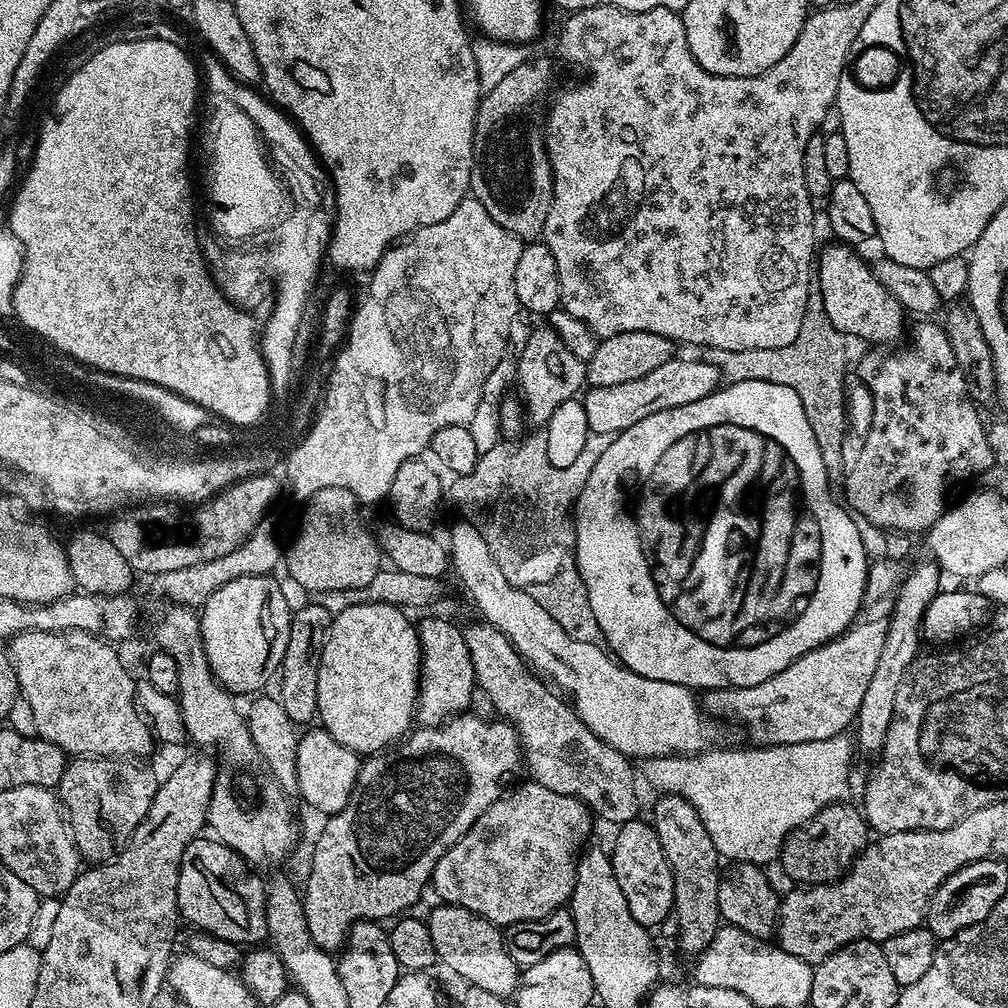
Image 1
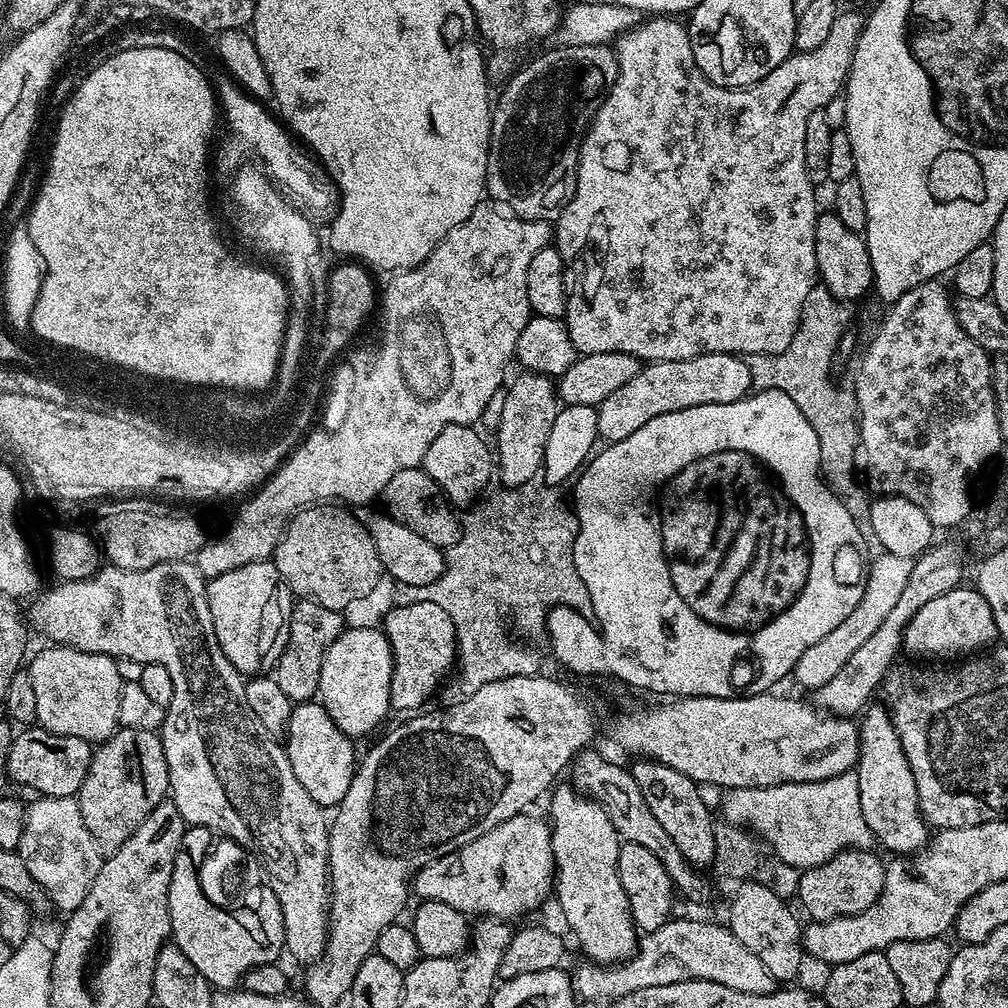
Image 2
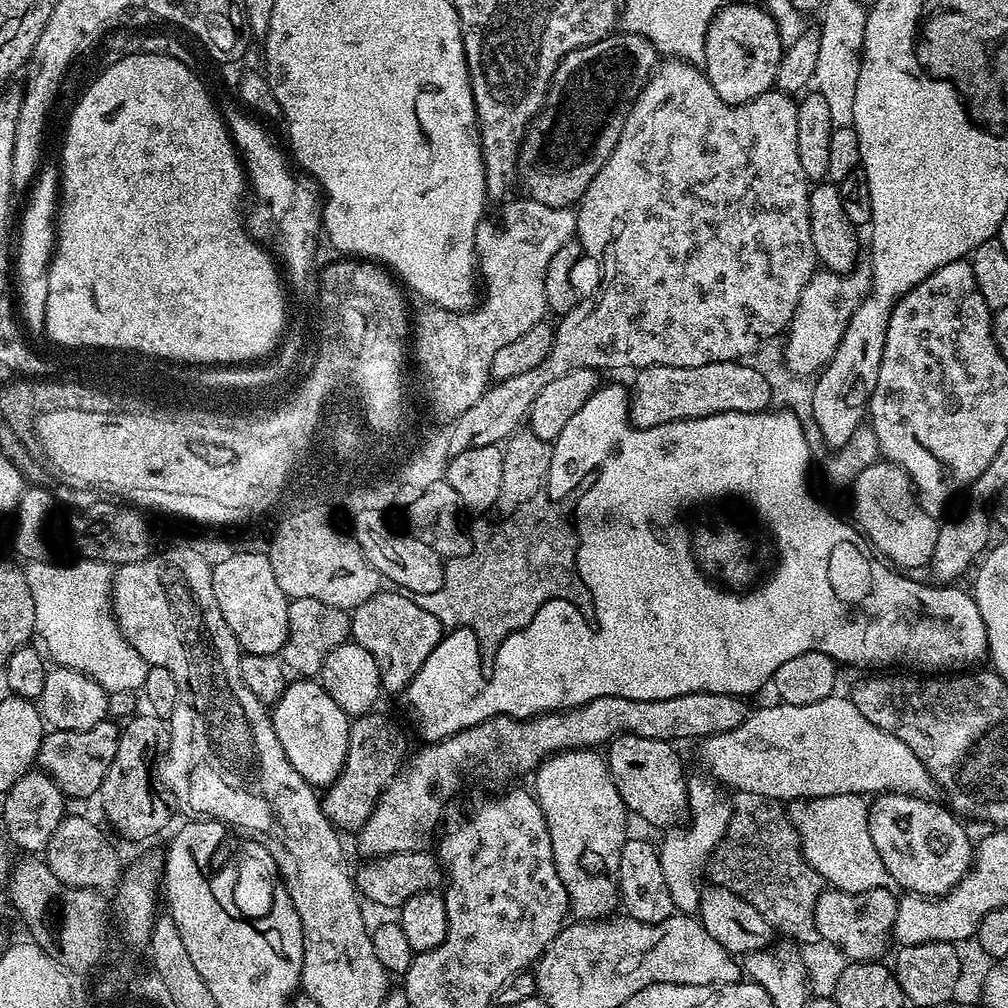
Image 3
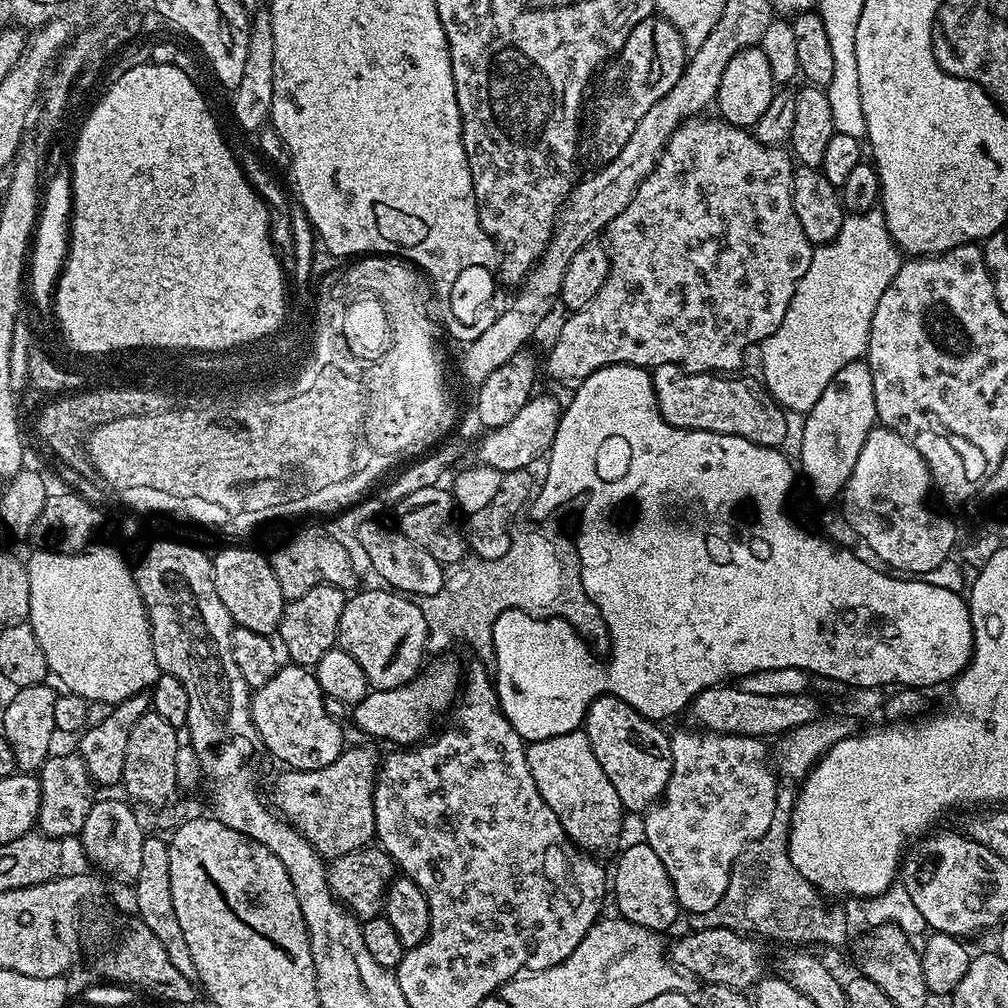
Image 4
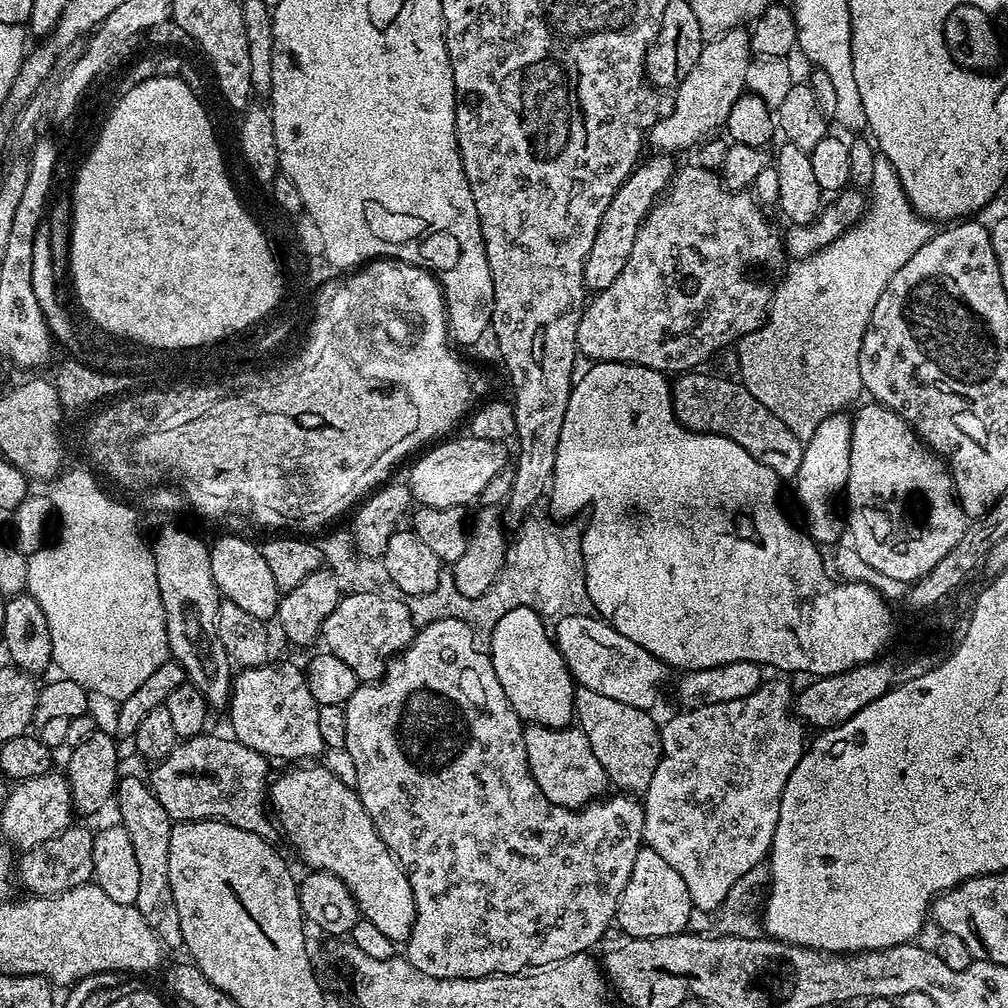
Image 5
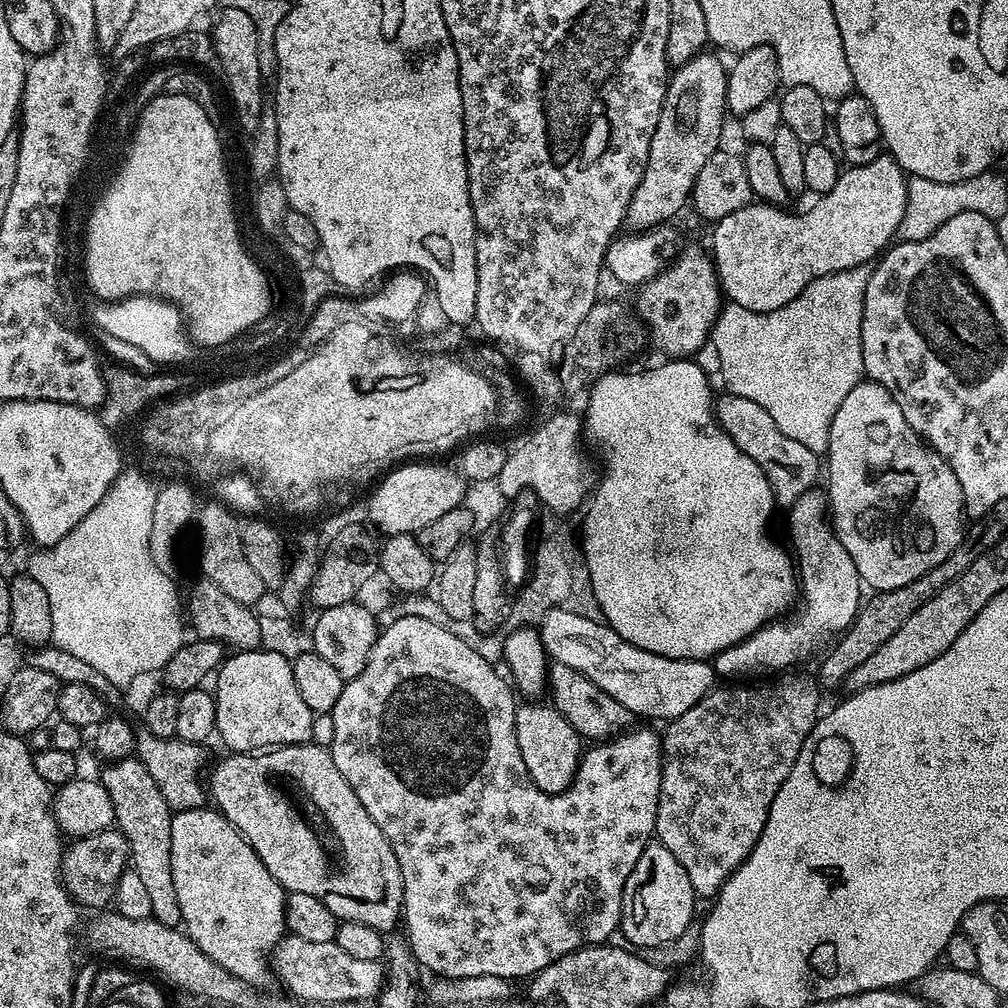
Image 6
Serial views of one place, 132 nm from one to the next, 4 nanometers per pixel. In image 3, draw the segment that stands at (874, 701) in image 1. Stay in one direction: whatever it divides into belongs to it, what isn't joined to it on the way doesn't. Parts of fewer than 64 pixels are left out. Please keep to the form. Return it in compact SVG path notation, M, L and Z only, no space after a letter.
M885 792L871 801L868 814L870 838L874 838L874 846L878 846L878 854L882 854L882 862L886 862L886 870L890 870L890 878L897 889L914 896L939 898L951 892L963 876L972 869L974 859L974 840L968 837L963 828L961 817L951 807L943 803L924 800L921 796L907 796L903 792Z

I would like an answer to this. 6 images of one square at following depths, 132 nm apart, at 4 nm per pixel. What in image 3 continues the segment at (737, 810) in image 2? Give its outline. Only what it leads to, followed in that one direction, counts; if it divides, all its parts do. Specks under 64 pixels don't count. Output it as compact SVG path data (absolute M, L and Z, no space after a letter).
M838 794L817 800L801 800L790 808L792 824L800 835L800 847L804 850L806 862L824 879L825 885L839 888L841 892L865 892L871 888L892 888L890 870L886 870L886 862L882 862L882 854L878 854L878 846L874 846L874 838L870 838L868 814L870 804L858 794Z

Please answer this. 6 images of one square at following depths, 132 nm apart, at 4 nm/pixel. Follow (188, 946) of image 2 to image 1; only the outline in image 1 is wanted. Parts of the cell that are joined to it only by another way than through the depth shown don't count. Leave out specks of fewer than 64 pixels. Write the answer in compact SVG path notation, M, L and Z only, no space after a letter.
M197 838L186 846L186 854L182 854L180 877L178 878L178 912L193 929L209 932L219 940L229 940L241 946L256 946L268 940L268 897L266 884L258 877L252 876L243 856L239 856L233 848L217 842L215 839Z

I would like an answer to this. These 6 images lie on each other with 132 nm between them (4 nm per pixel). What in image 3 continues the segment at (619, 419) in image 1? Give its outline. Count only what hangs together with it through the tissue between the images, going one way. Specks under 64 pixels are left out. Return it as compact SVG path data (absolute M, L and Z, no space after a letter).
M727 360L710 362L702 366L650 366L635 373L636 385L631 385L628 397L628 418L636 429L653 428L679 420L706 418L723 412L762 412L774 400L772 384L760 373L759 367L748 365L748 362Z

